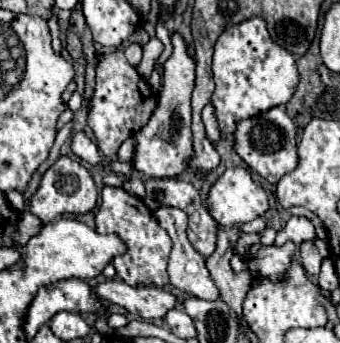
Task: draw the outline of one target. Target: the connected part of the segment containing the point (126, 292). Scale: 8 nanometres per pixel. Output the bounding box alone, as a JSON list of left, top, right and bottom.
[94,279,178,321]

